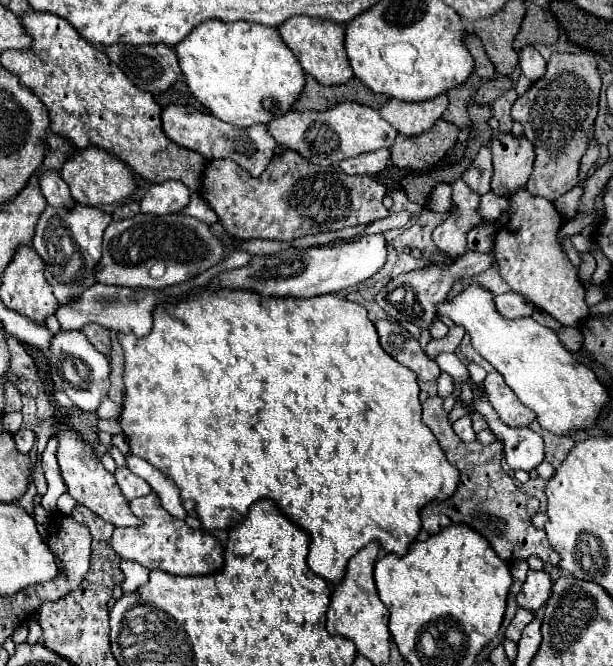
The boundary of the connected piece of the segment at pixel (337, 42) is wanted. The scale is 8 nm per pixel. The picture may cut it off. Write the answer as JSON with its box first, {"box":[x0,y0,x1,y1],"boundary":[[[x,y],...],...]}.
{"box":[278,17,352,85],"boundary":[[[290,17],[278,27],[280,37],[290,47],[290,51],[300,61],[302,69],[312,75],[322,85],[340,85],[352,77],[352,67],[348,65],[348,57],[344,51],[344,27],[338,23],[332,23],[328,19],[314,19],[314,17]]]}

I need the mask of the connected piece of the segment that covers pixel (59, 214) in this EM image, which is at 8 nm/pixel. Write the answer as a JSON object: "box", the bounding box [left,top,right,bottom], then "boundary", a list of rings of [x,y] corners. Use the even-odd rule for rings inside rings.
{"box":[32,205,112,303],"boundary":[[[46,205],[46,209],[42,211],[34,231],[32,247],[42,257],[46,265],[46,281],[52,285],[54,295],[60,303],[74,301],[76,297],[80,297],[80,293],[84,293],[84,289],[94,285],[92,273],[102,257],[102,233],[110,225],[110,221],[112,215],[88,205],[74,205],[72,209]]]}

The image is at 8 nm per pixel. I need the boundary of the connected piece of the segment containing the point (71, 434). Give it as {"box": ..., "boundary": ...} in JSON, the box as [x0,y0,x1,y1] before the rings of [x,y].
{"box":[56,429,140,527],"boundary":[[[64,429],[56,437],[58,437],[58,451],[56,451],[58,465],[62,471],[64,483],[68,487],[68,493],[76,499],[76,503],[88,507],[90,511],[94,511],[96,515],[100,515],[104,521],[112,523],[114,527],[138,527],[140,519],[130,511],[128,501],[122,495],[114,475],[104,469],[94,449],[88,443],[84,443],[84,439],[80,439],[76,431],[72,429]]]}

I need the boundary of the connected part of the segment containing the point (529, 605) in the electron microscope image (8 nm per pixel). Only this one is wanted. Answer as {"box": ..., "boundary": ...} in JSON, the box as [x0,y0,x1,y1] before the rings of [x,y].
{"box":[516,571,552,611],"boundary":[[[528,571],[528,577],[522,585],[522,591],[516,595],[520,607],[538,611],[550,597],[552,577],[546,571]]]}

